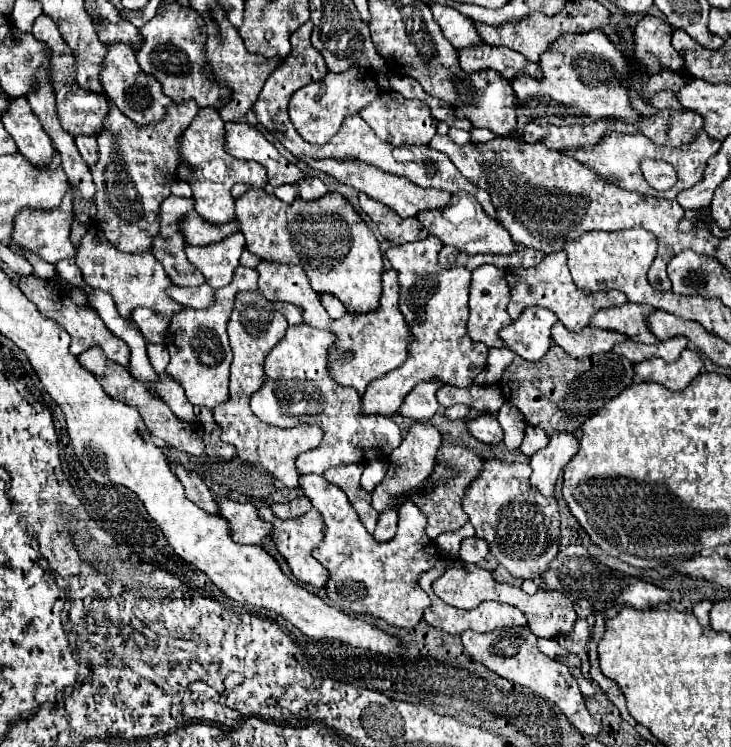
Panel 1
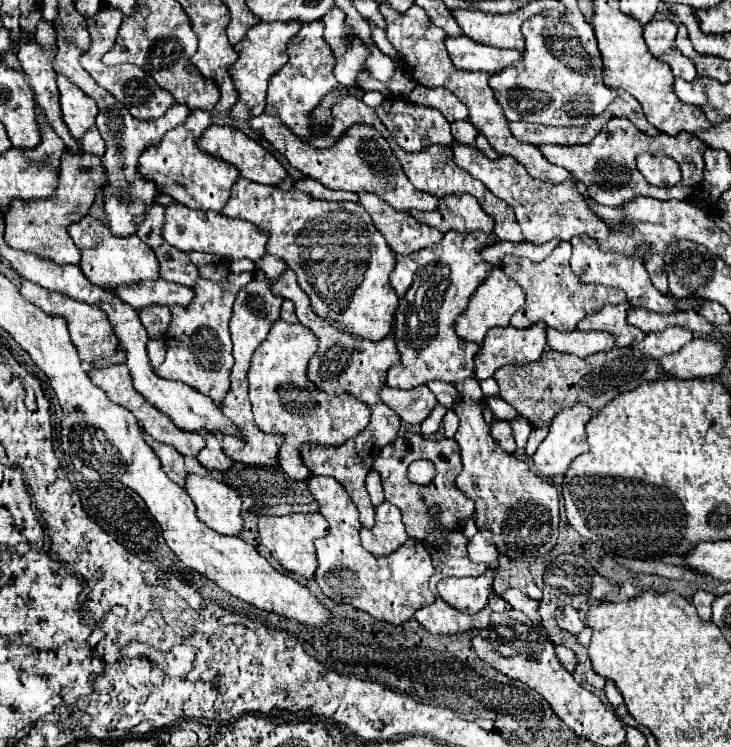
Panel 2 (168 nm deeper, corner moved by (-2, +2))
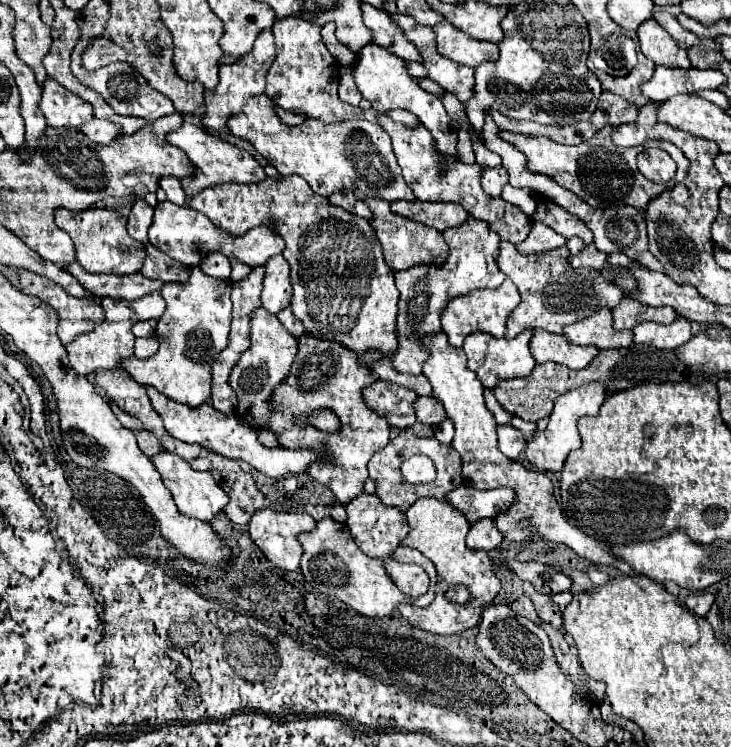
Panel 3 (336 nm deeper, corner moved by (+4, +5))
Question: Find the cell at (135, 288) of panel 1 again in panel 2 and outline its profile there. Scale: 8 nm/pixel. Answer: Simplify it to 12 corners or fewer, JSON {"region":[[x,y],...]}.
{"region":[[90,215],[68,233],[92,285],[158,279],[136,235],[116,237]]}

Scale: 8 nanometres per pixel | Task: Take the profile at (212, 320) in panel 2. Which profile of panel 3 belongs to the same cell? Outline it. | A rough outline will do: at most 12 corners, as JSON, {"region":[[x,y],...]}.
{"region":[[230,282],[166,284],[160,350],[122,368],[188,406],[212,396],[228,346]]}

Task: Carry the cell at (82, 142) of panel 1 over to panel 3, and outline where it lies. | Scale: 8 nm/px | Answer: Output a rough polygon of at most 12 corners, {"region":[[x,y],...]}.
{"region":[[92,118],[80,130],[98,144],[112,142],[118,126]]}

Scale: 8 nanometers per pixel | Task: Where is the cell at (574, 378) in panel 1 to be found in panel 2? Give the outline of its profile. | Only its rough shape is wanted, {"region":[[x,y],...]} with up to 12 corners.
{"region":[[634,347],[586,359],[548,349],[494,373],[532,427],[578,403],[596,413],[662,377]]}

